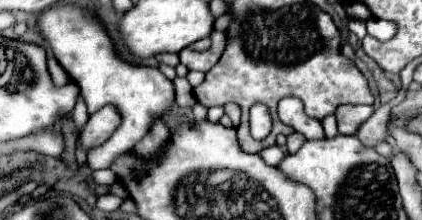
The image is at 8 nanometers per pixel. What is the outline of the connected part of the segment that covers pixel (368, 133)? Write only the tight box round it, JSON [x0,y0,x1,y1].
[357,89,406,147]

